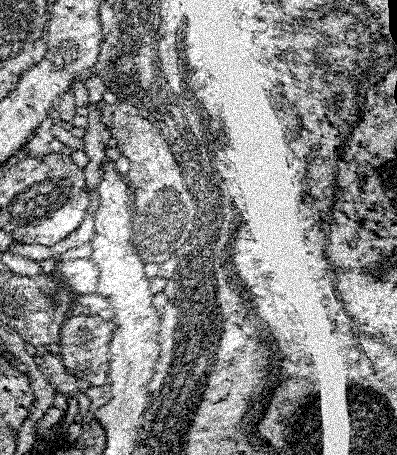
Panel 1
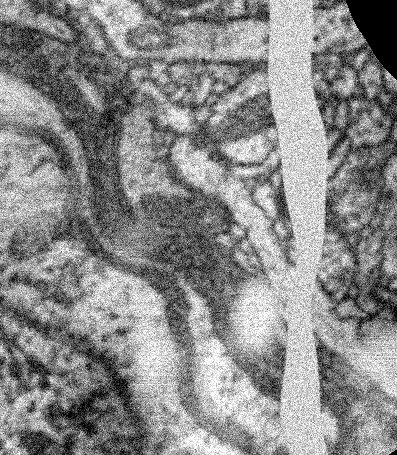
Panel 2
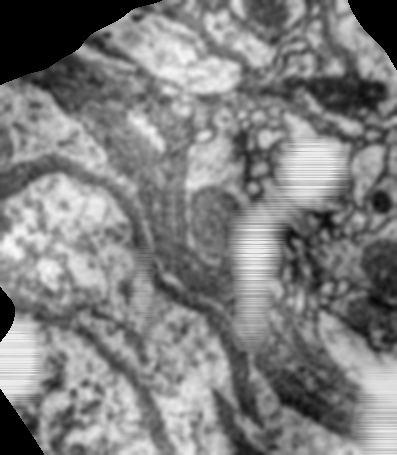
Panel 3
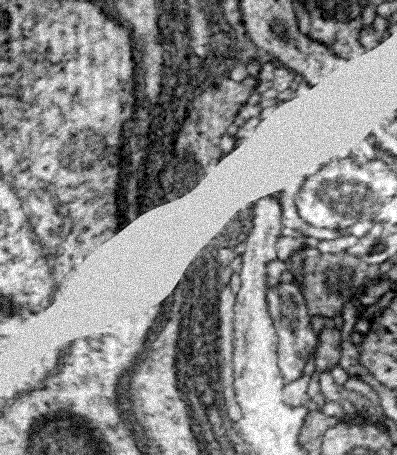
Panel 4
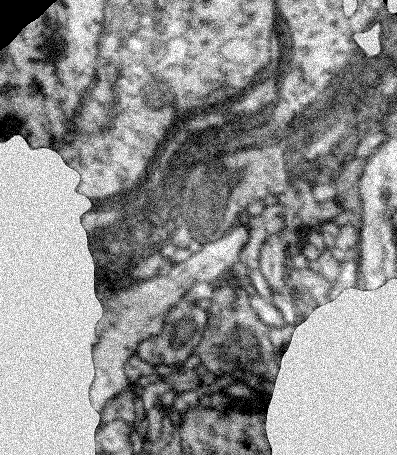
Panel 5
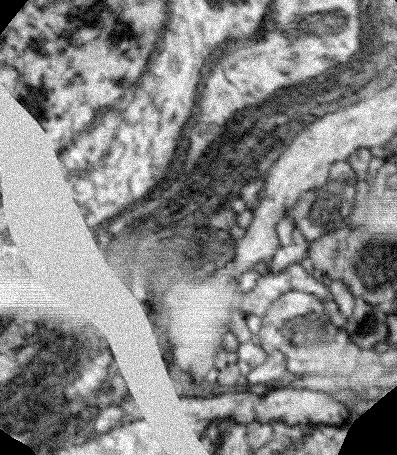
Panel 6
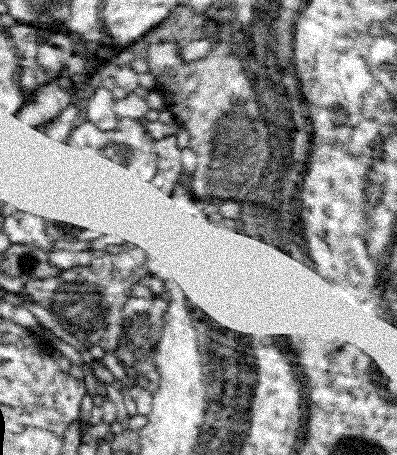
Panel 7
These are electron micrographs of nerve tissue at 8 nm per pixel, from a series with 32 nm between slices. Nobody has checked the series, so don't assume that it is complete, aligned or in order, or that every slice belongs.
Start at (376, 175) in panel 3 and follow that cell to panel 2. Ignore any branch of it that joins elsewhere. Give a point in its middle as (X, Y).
(346, 86)

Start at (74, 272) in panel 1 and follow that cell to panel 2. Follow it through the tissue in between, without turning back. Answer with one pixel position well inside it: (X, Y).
(266, 198)

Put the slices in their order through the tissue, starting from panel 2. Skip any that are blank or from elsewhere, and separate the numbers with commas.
2, 1, 4, 5, 6, 7, 3

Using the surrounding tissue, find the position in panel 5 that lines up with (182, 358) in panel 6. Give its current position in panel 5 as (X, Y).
(325, 188)

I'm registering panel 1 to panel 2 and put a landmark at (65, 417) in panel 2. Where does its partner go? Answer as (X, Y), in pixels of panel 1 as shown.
(383, 267)

